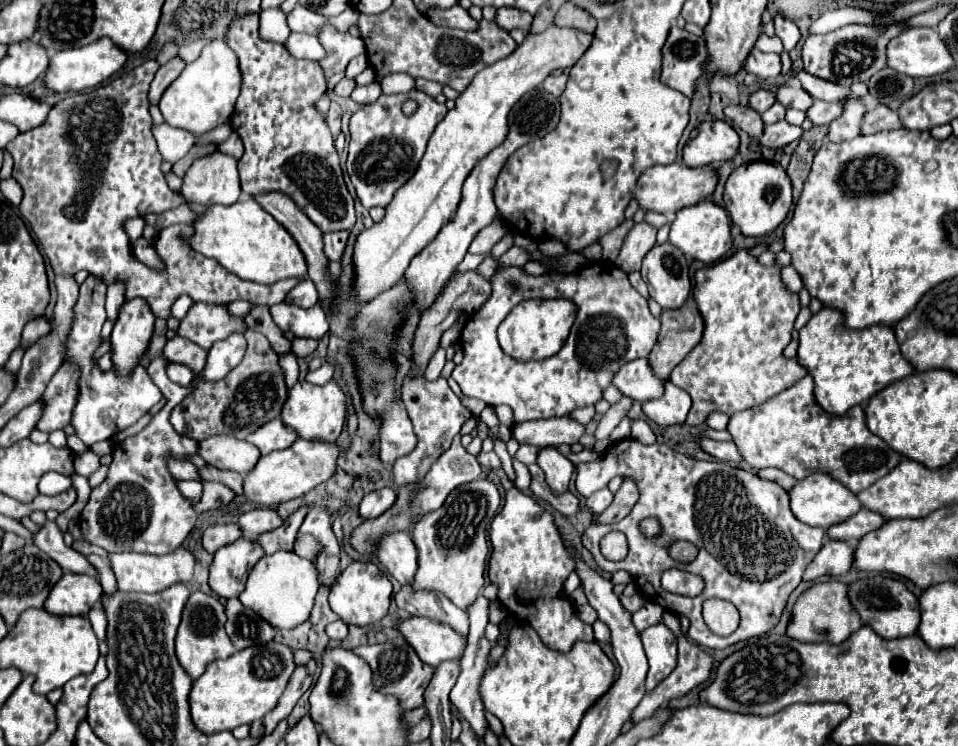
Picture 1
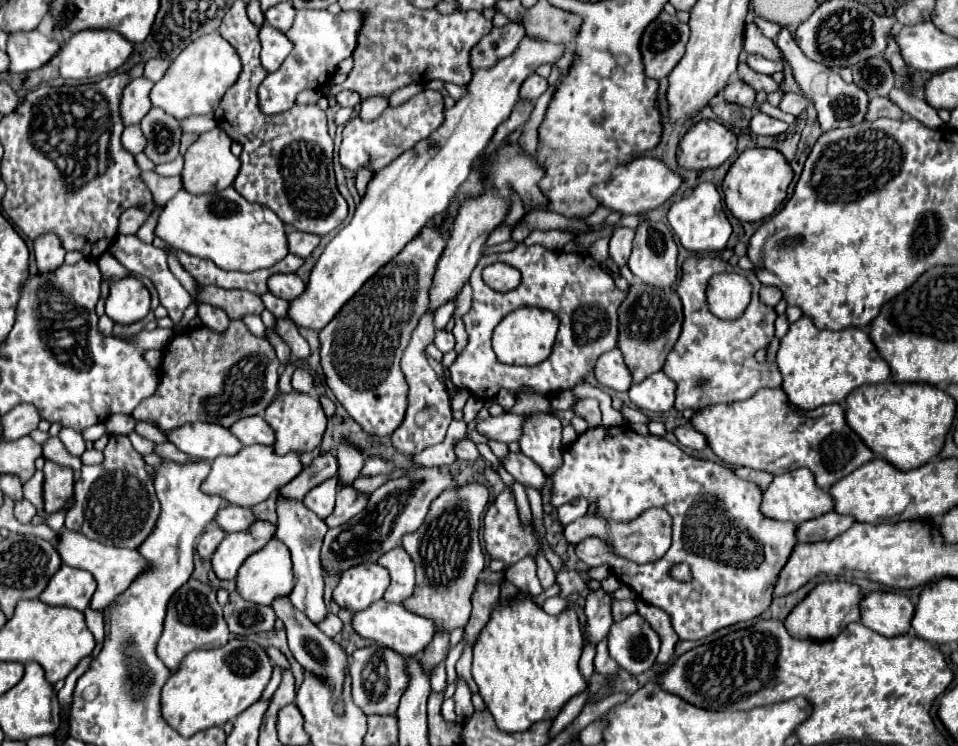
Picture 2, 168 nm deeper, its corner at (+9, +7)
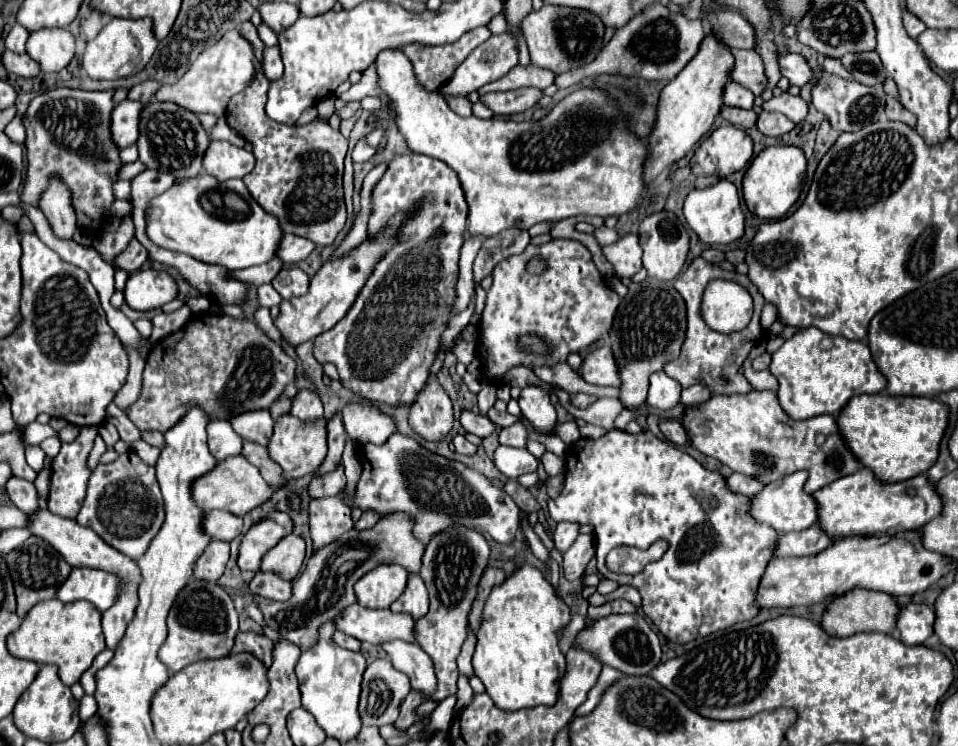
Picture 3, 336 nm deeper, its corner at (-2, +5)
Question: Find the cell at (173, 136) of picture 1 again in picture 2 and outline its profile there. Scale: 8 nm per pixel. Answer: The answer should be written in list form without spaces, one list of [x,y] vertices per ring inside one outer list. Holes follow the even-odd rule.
[[[204,115],[204,117],[188,117],[184,121],[180,121],[180,127],[186,131],[186,133],[204,133],[204,131],[210,131],[216,127],[216,121],[214,121],[214,115]]]

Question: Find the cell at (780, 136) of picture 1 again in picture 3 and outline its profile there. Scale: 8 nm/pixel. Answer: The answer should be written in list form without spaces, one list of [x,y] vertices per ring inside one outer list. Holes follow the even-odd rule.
[[[763,111],[759,115],[759,121],[757,121],[757,129],[767,135],[767,137],[779,137],[779,135],[785,135],[789,133],[791,129],[795,127],[795,123],[791,119],[787,119],[785,115],[779,115],[779,113],[769,113],[769,111]]]

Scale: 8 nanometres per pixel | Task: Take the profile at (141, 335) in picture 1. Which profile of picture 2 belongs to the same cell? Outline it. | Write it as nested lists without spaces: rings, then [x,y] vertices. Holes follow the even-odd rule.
[[[128,275],[110,287],[110,295],[106,297],[106,315],[116,323],[134,323],[146,317],[150,311],[150,291],[144,283]]]

